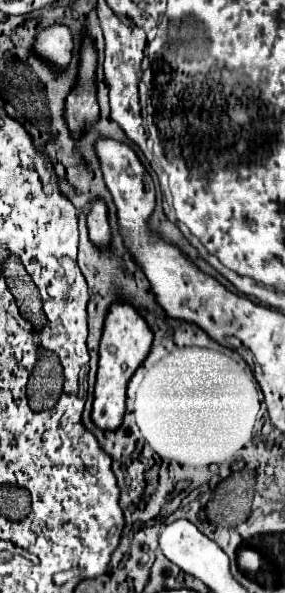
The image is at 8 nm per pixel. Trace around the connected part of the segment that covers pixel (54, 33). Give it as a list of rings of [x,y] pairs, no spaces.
[[[53,25],[37,35],[37,41],[33,45],[37,55],[55,65],[55,67],[67,67],[71,61],[71,49],[73,49],[73,39],[67,27],[63,25]]]

